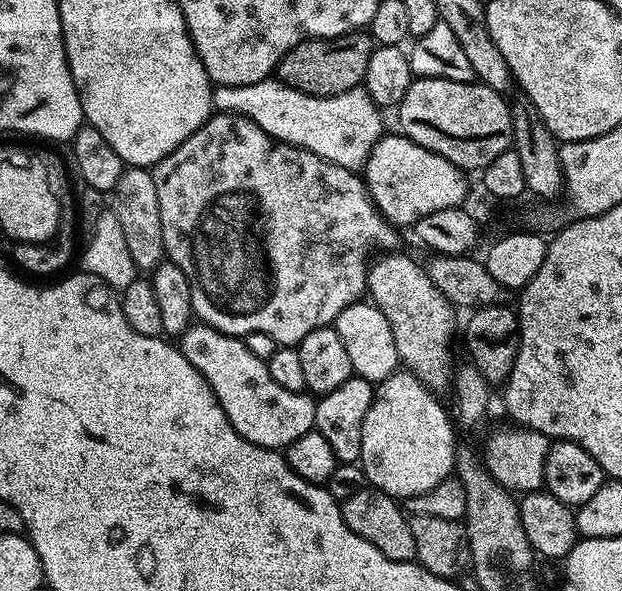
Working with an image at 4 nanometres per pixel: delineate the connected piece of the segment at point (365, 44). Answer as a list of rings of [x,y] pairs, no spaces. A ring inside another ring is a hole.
[[[366,31],[348,32],[346,36],[334,36],[328,40],[302,40],[293,50],[281,58],[277,69],[277,79],[285,86],[310,96],[336,96],[360,87],[366,81],[369,58],[373,51],[373,41]]]

